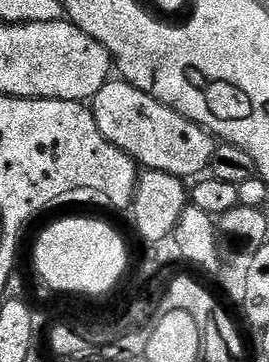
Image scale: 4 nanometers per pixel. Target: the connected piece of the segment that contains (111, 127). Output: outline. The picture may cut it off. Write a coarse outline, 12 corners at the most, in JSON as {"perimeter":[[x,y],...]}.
{"perimeter":[[111,78],[93,96],[99,134],[142,169],[197,178],[214,137]]}

